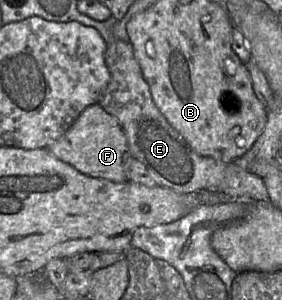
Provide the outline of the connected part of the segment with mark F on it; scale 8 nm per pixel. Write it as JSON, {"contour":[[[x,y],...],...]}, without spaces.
{"contour":[[[98,103],[86,107],[67,131],[46,148],[56,158],[71,165],[79,172],[116,183],[128,181],[127,171],[131,160],[134,159],[118,120]]]}

